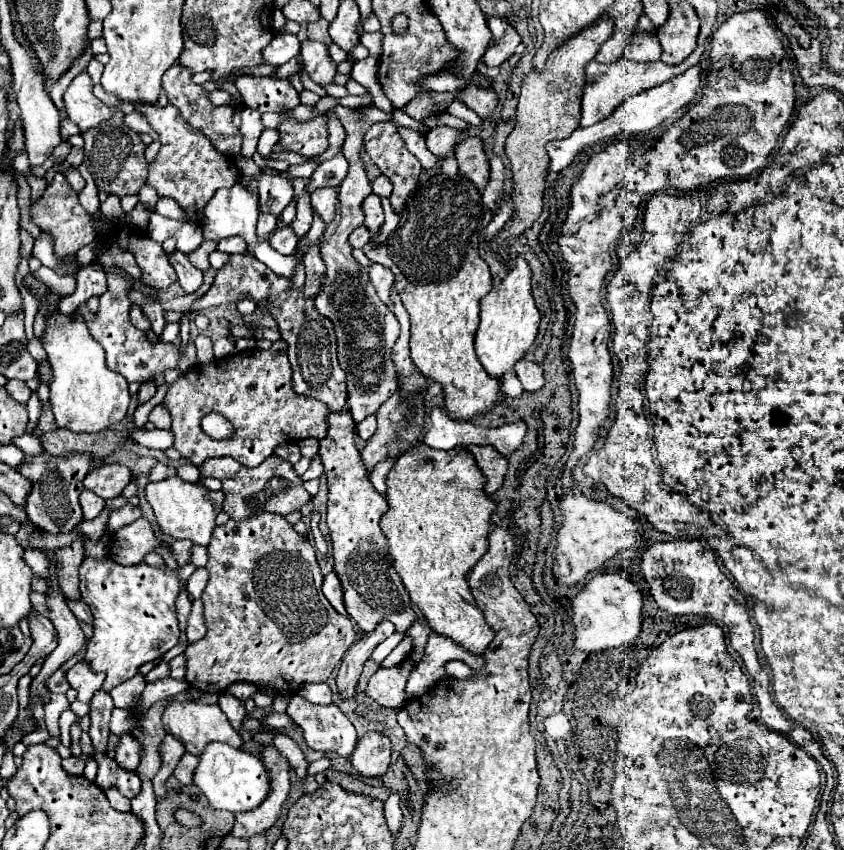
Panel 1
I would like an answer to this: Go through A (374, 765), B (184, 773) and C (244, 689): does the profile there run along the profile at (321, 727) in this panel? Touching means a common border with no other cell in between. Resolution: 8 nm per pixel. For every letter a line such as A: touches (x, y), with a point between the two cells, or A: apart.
A: touches (354, 749)
B: apart
C: apart

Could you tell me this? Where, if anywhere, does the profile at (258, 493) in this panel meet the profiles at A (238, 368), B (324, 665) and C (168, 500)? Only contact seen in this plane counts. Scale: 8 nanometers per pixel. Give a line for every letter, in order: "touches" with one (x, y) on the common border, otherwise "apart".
A: touches (237, 460)
B: touches (258, 514)
C: touches (223, 499)

